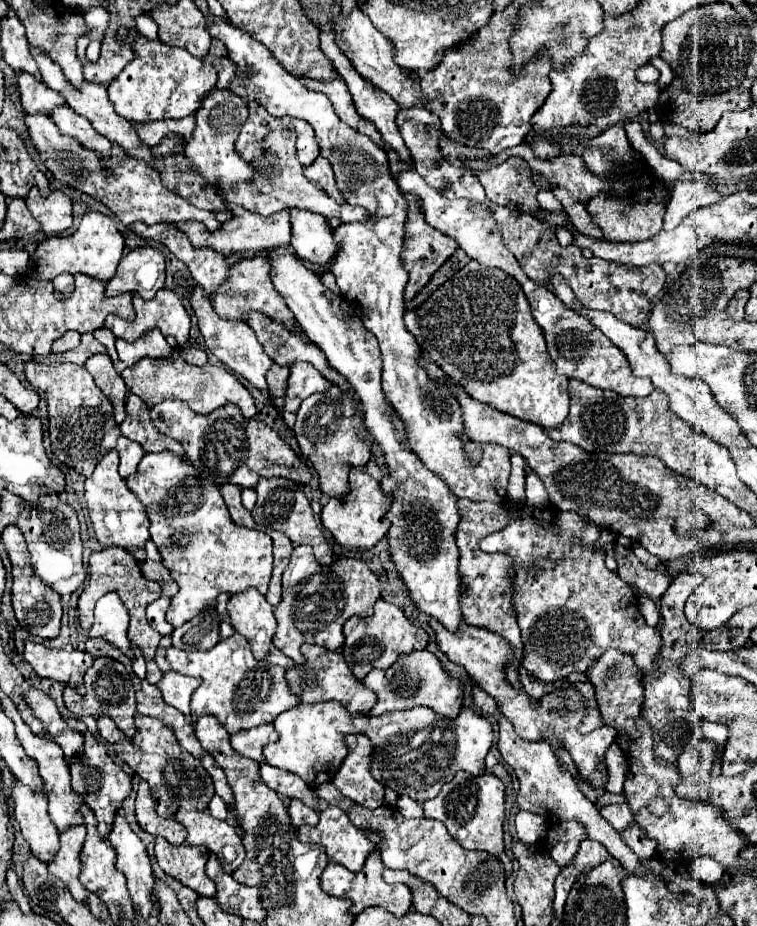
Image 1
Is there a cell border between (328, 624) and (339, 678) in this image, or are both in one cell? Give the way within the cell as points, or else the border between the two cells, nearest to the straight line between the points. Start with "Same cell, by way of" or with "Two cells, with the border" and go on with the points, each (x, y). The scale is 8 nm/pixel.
Two cells, with the border (294, 663), (304, 663), (304, 655), (301, 653), (300, 648), (307, 643), (322, 645), (323, 647), (329, 649), (329, 651), (341, 650)

